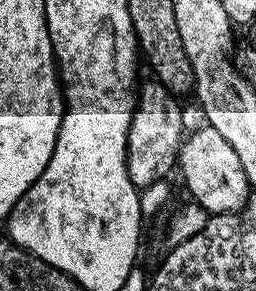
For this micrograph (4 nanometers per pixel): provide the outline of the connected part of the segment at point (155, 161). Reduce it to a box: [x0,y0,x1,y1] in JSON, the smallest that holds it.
[128,81,186,189]

